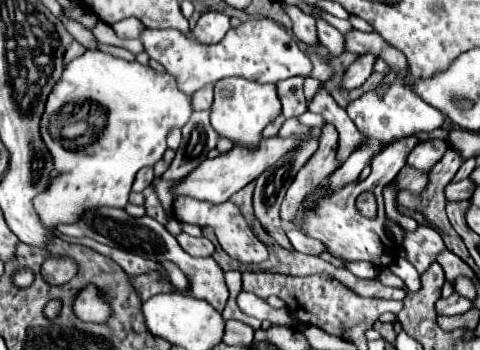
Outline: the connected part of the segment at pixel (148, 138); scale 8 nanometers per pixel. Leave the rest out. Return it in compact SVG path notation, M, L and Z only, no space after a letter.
M86 51L84 55L80 55L74 61L70 61L66 65L60 81L52 87L52 93L46 99L46 109L44 109L42 119L40 119L40 137L42 137L44 145L48 147L48 151L52 155L54 169L58 171L58 177L50 181L50 185L46 187L46 191L42 191L42 193L38 193L34 197L34 209L36 209L42 225L46 229L54 229L60 223L78 223L82 219L82 215L86 211L92 211L92 209L100 209L100 207L124 207L128 203L128 195L130 195L130 189L132 189L132 183L134 183L134 177L136 177L138 169L148 167L148 165L154 165L156 161L162 159L162 155L166 151L166 135L168 135L168 131L172 127L182 127L190 119L190 115L192 115L190 97L184 95L182 91L178 91L176 79L172 75L168 75L168 73L156 73L154 69L140 65L138 61L132 61L130 63L130 61L118 59L118 57L108 55L108 53L102 53L102 51Z

